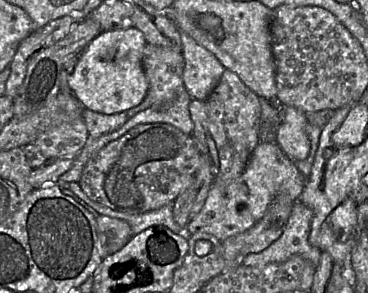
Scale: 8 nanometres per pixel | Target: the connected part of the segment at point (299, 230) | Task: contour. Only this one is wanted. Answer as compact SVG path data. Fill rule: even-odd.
M296 201L281 236L266 249L247 254L243 259L243 265L259 267L283 262L299 255L317 268L322 251L309 243L312 216L310 208Z

